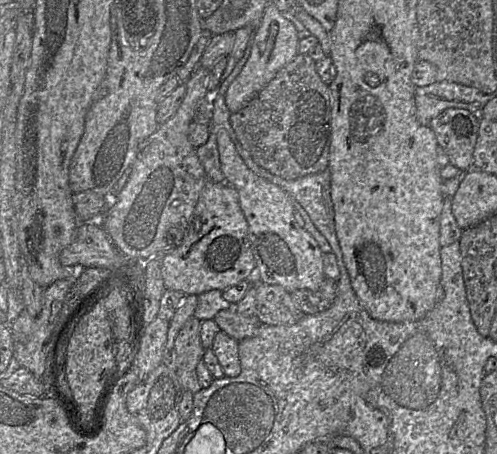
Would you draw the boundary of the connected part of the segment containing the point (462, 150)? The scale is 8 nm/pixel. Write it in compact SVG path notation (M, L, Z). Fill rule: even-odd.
M449 108L441 112L430 123L430 128L436 136L438 145L448 156L449 163L464 171L464 173L474 168L473 152L479 135L480 120L480 115L476 115L469 110Z

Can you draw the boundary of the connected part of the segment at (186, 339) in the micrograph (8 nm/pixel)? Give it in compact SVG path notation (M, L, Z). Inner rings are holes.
M191 316L178 332L174 347L176 351L176 375L184 390L193 394L202 389L196 367L205 352L200 340L201 321Z

